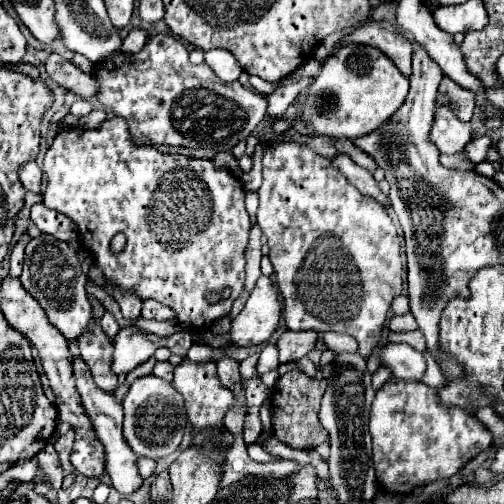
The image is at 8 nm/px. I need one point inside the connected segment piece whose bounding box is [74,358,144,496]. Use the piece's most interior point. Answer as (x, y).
(105, 411)

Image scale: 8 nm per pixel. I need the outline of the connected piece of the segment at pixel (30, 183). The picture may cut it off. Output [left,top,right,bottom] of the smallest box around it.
[20,162,42,194]

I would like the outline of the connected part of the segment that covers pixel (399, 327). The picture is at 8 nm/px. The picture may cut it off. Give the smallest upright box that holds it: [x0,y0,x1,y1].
[390,314,418,332]

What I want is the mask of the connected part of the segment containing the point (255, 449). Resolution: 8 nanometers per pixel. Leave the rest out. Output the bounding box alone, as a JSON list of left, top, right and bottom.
[248,443,282,463]

